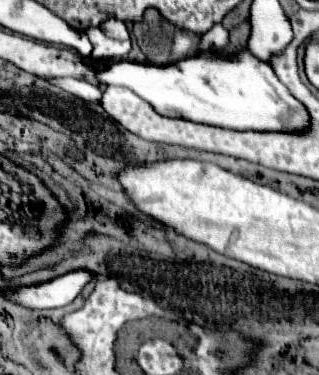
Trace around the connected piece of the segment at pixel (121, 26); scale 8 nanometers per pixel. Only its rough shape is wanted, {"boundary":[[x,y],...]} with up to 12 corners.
{"boundary":[[116,16],[100,24],[108,38],[130,40],[126,22]]}

